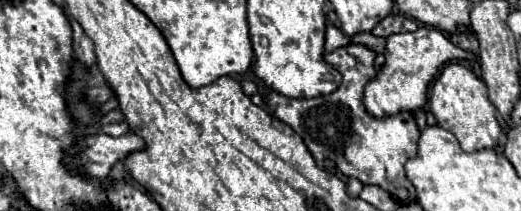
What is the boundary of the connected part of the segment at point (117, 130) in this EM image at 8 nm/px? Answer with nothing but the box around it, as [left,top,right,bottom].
[101,121,129,137]

